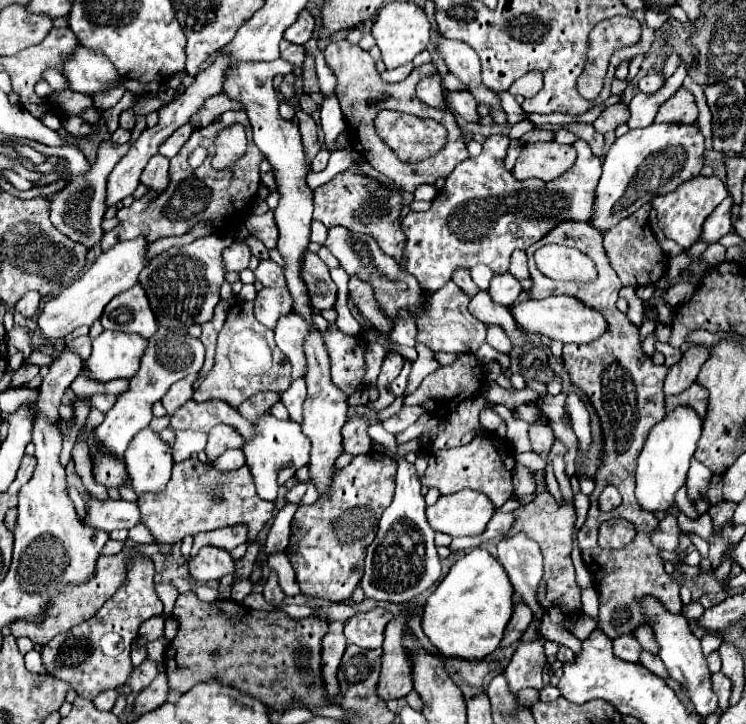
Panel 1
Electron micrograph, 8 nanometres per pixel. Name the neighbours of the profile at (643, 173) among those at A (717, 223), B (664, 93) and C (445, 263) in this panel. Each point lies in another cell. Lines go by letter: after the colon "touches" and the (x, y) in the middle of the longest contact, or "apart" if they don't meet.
A: apart
B: touches (642, 127)
C: touches (594, 189)

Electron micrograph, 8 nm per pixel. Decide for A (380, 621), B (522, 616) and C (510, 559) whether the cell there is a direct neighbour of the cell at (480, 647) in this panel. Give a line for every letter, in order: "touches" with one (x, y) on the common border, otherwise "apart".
A: apart
B: touches (506, 623)
C: touches (506, 574)

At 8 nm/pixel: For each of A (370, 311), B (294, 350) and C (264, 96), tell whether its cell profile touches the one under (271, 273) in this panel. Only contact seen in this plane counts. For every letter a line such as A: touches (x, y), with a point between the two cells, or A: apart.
A: apart
B: apart
C: touches (285, 278)

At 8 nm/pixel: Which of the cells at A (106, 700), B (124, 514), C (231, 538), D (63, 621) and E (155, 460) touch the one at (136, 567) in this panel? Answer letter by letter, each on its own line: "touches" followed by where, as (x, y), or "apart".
A: touches (103, 691)
B: apart
C: apart
D: touches (100, 607)
E: apart

